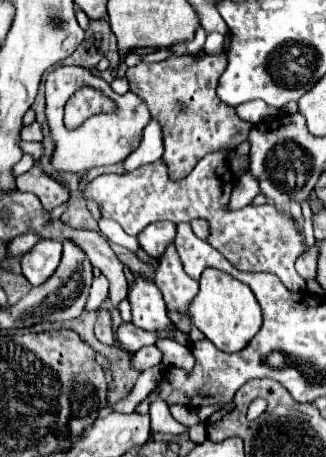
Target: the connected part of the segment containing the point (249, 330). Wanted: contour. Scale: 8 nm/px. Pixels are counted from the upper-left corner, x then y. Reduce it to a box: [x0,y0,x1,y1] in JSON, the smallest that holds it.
[189,268,263,352]

